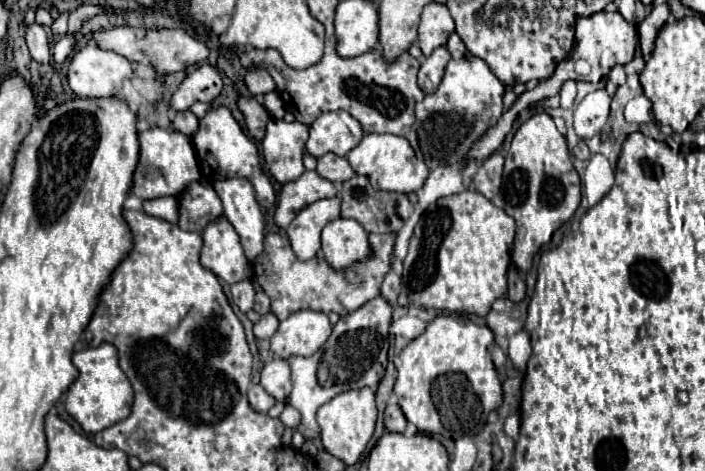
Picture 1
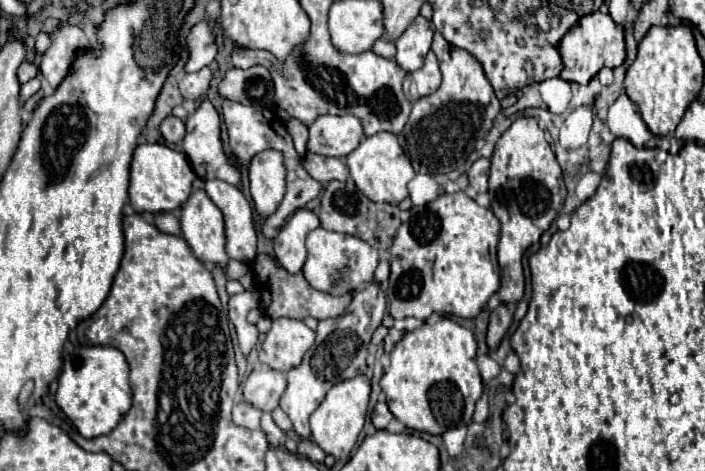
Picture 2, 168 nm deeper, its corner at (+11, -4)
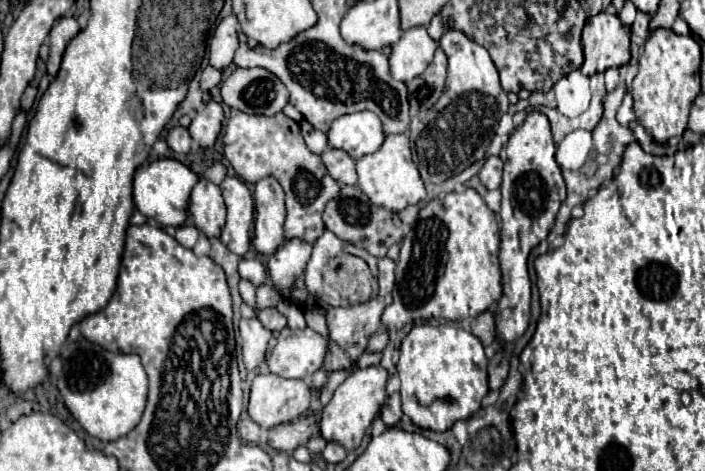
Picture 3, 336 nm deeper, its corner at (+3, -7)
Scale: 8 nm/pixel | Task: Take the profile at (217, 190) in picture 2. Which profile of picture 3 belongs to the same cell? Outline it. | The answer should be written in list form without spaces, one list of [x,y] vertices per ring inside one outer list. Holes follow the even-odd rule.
[[[226,176],[220,184],[226,202],[226,224],[220,232],[220,240],[228,250],[244,256],[250,248],[250,226],[254,220],[254,200],[250,190],[240,178]]]

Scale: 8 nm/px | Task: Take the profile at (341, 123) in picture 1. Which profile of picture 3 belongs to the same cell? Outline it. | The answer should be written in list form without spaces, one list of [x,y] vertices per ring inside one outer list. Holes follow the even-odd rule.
[[[374,112],[344,114],[332,122],[328,144],[346,150],[354,160],[376,152],[384,142],[382,122]]]

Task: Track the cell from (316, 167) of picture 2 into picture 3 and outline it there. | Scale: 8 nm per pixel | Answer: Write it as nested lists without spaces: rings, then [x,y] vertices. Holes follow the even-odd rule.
[[[326,148],[322,152],[322,160],[328,168],[328,174],[340,182],[340,184],[356,184],[358,176],[356,176],[356,170],[354,170],[354,160],[344,152],[344,150],[338,150],[338,148]]]

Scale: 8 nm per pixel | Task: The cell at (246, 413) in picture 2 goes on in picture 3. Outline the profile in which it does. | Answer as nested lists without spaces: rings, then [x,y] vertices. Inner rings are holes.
[[[244,416],[244,418],[238,422],[238,434],[240,434],[240,438],[242,438],[244,442],[258,444],[260,432],[262,432],[262,428],[260,428],[254,420],[250,420],[248,416]]]

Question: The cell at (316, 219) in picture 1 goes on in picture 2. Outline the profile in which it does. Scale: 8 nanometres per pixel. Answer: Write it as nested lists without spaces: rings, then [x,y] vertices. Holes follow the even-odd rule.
[[[298,209],[274,239],[274,255],[288,273],[302,271],[306,263],[306,235],[320,227],[320,219],[310,209]]]

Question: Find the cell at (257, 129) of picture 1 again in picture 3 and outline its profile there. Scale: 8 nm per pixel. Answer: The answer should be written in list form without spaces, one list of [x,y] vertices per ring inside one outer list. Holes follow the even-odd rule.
[[[232,112],[226,134],[224,134],[224,154],[236,174],[249,185],[262,178],[276,178],[286,194],[286,238],[298,238],[306,244],[314,244],[322,232],[322,212],[324,206],[340,194],[338,182],[326,172],[322,158],[308,150],[298,122],[278,112],[276,116],[254,116],[244,112]]]

